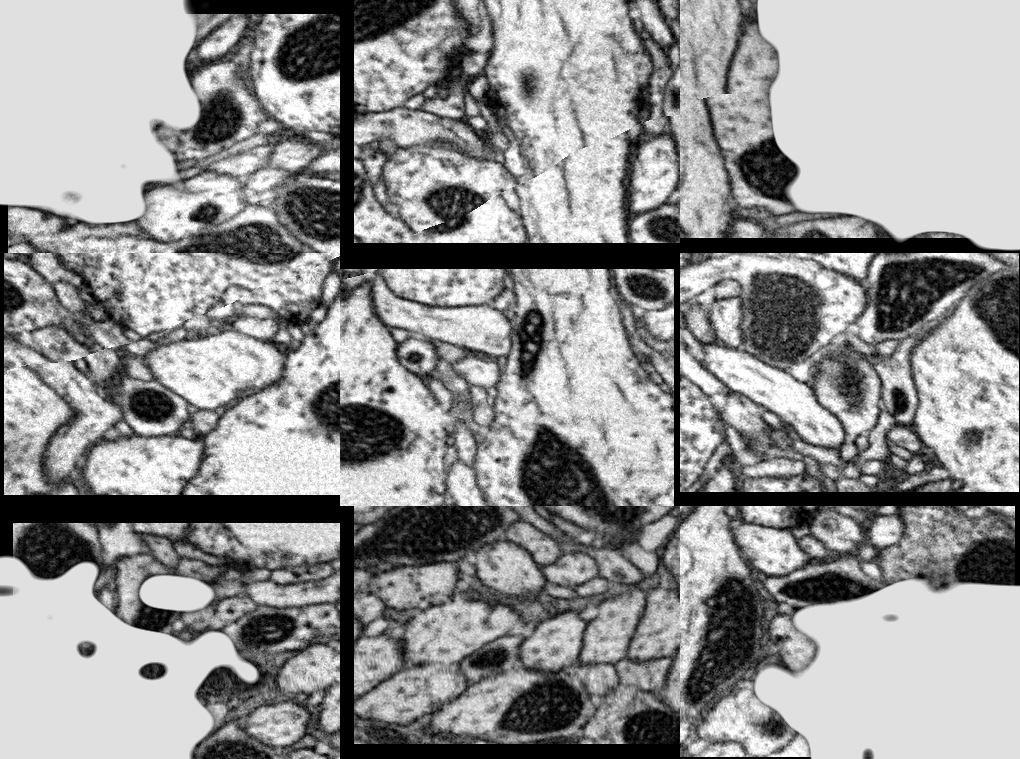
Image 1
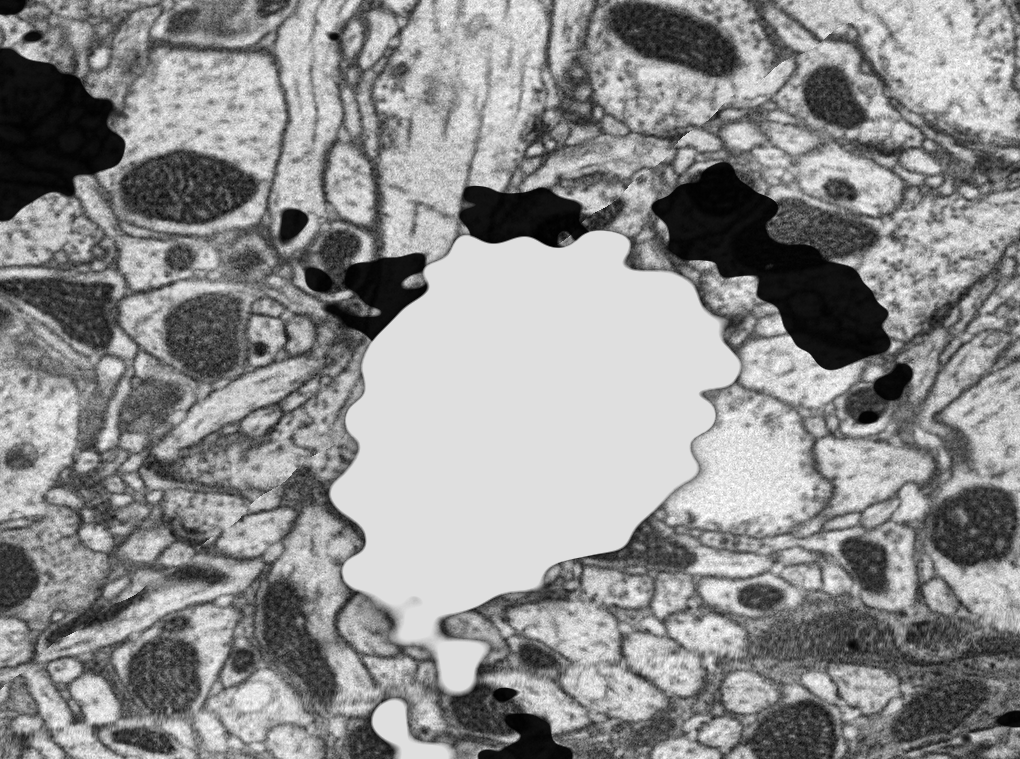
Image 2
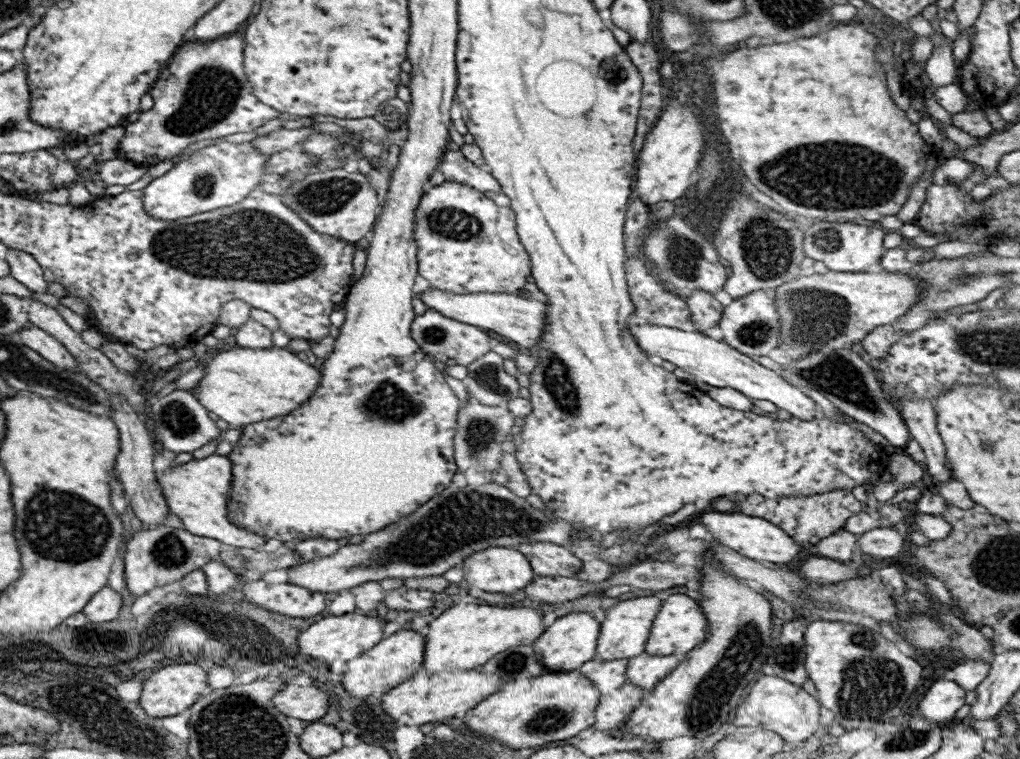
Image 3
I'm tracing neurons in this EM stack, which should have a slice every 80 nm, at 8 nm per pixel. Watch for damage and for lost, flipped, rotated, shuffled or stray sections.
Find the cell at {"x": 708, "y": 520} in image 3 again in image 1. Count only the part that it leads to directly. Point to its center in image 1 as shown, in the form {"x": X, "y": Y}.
{"x": 776, "y": 552}

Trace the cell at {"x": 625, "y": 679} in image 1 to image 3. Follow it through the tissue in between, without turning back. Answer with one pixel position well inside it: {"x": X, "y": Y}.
{"x": 646, "y": 671}

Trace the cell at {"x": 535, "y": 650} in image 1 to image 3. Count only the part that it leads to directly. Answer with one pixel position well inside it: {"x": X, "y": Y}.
{"x": 563, "y": 647}

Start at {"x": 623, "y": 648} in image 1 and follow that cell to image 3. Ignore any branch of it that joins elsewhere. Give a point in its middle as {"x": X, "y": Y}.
{"x": 624, "y": 635}

